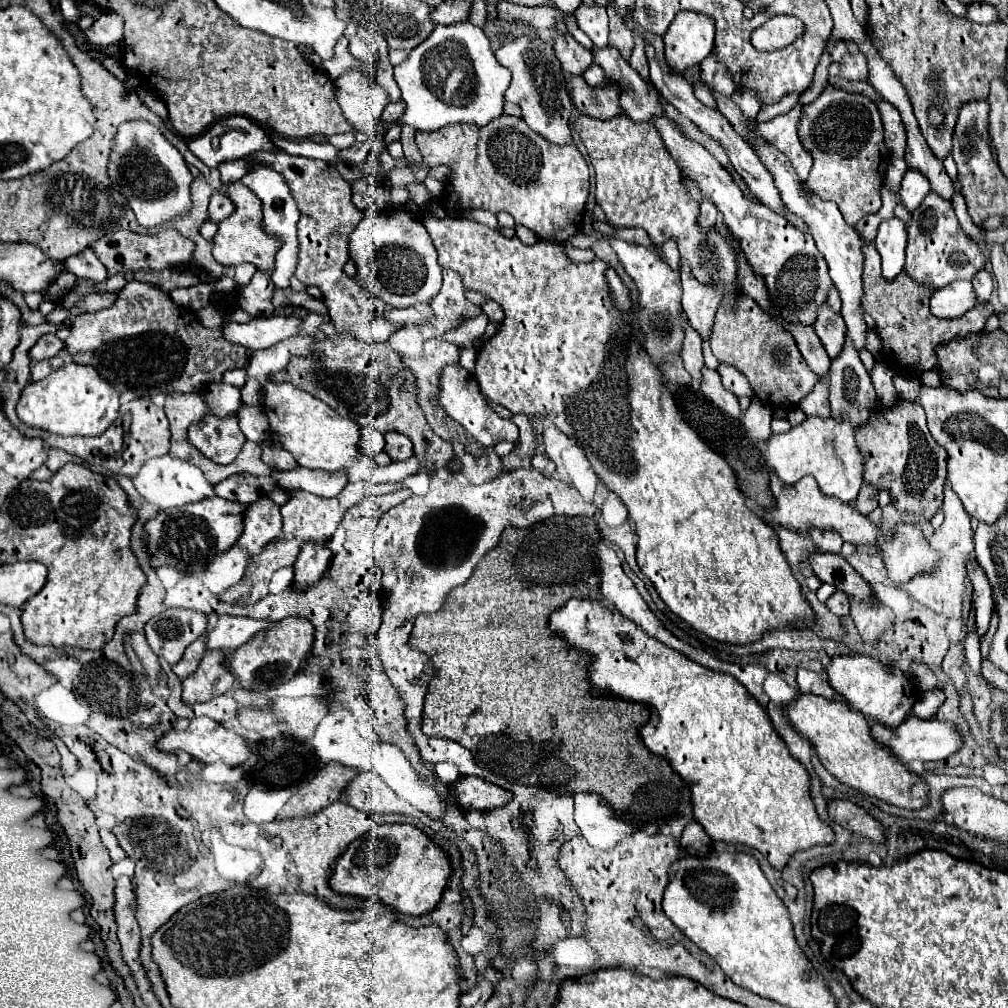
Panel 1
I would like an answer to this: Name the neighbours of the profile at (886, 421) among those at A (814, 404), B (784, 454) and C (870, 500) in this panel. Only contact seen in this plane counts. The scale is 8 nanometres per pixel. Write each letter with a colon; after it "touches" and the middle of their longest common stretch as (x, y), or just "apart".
A: apart
B: touches (861, 456)
C: touches (871, 485)

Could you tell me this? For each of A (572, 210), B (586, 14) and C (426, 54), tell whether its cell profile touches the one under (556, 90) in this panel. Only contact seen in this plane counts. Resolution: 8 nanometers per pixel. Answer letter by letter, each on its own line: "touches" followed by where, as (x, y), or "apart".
A: touches (544, 137)
B: apart
C: touches (507, 69)

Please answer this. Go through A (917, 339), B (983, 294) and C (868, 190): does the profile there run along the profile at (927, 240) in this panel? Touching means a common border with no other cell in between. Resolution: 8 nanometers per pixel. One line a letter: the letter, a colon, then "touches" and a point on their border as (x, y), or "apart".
A: touches (916, 281)
B: touches (976, 273)
C: apart

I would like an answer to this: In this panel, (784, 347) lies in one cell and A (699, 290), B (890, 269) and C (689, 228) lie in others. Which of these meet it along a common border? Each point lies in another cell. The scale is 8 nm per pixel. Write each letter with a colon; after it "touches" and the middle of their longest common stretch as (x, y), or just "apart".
A: touches (713, 321)
B: apart
C: touches (734, 305)

